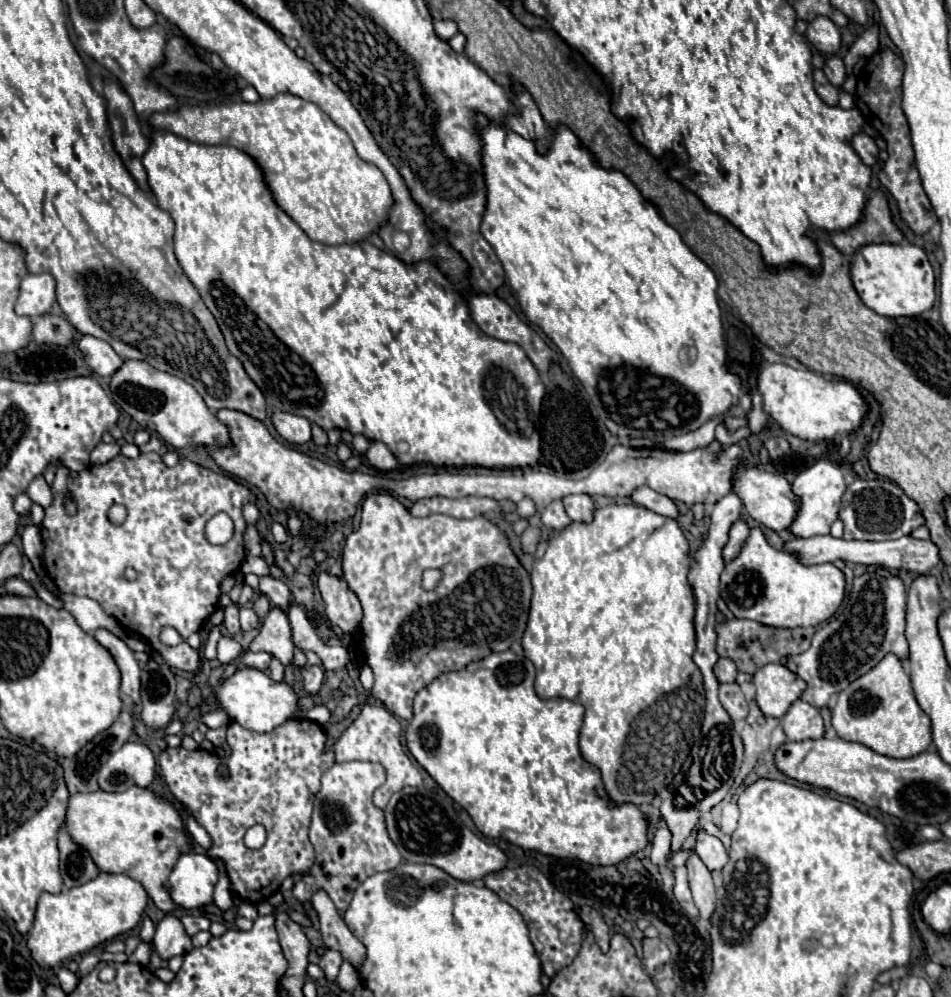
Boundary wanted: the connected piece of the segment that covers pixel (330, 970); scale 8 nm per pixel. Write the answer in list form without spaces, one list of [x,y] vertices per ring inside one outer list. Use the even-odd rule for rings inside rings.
[[[326,949],[324,955],[320,955],[318,965],[320,965],[322,971],[326,973],[326,979],[328,979],[328,981],[334,981],[334,979],[336,979],[342,961],[344,961],[344,959],[342,959],[342,953],[340,953],[340,951],[334,951],[334,949]]]

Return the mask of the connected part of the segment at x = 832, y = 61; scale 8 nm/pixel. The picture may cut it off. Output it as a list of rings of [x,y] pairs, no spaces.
[[[828,57],[826,63],[824,63],[824,69],[822,69],[828,77],[828,81],[836,87],[840,87],[846,79],[846,71],[844,71],[844,63],[840,57]]]

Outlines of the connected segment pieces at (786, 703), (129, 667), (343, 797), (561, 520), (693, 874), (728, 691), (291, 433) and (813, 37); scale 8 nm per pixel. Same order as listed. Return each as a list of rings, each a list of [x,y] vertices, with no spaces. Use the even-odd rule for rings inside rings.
[[[768,663],[758,669],[752,683],[756,685],[756,705],[770,717],[782,717],[804,691],[804,681],[780,663]]]
[[[96,631],[94,639],[106,647],[110,651],[110,655],[114,657],[120,673],[122,673],[122,683],[120,689],[122,693],[130,695],[130,699],[138,705],[140,703],[140,667],[138,661],[134,659],[132,651],[128,649],[128,645],[118,639],[116,635],[112,635],[110,631]]]
[[[346,761],[346,763],[334,763],[324,775],[322,775],[322,787],[316,795],[314,801],[314,815],[312,815],[312,825],[310,825],[310,843],[316,851],[316,861],[310,869],[310,875],[300,879],[294,885],[294,895],[308,905],[312,891],[324,889],[330,899],[334,901],[338,911],[346,911],[354,889],[368,879],[370,875],[392,871],[400,863],[400,853],[396,845],[390,841],[384,825],[384,811],[378,809],[372,803],[372,795],[378,787],[382,787],[386,781],[386,769],[380,763],[370,763],[370,761]]]
[[[552,501],[552,503],[544,509],[544,513],[542,513],[542,523],[544,523],[544,527],[550,529],[550,531],[562,531],[562,529],[566,529],[566,527],[572,523],[572,519],[570,519],[568,513],[564,511],[562,501]]]
[[[692,853],[686,861],[686,869],[688,869],[688,881],[690,881],[690,889],[692,889],[692,897],[696,907],[700,909],[700,917],[710,919],[712,915],[712,907],[716,903],[714,897],[714,883],[712,883],[712,875],[708,871],[708,867],[702,863],[702,859]]]
[[[738,683],[720,685],[720,703],[726,709],[726,713],[732,717],[732,721],[740,721],[748,715],[748,703],[746,703],[744,693],[738,687]]]
[[[272,413],[272,423],[280,437],[284,437],[290,443],[302,445],[310,441],[310,421],[292,413]]]
[[[816,17],[808,25],[806,37],[824,55],[836,55],[840,49],[840,31],[828,17]]]

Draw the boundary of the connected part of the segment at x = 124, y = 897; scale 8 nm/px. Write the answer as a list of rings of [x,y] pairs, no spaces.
[[[100,873],[92,883],[72,887],[58,895],[44,893],[38,899],[36,919],[28,933],[30,957],[42,969],[54,969],[68,959],[76,959],[100,943],[106,943],[120,933],[134,929],[146,909],[146,903],[148,893],[138,881],[126,875],[108,873]]]

